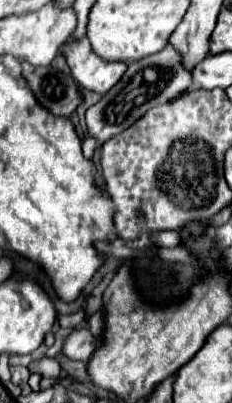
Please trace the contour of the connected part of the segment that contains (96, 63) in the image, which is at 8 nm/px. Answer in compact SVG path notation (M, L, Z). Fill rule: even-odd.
M87 38L81 42L67 42L65 44L65 60L71 68L73 78L91 92L105 94L109 92L125 74L125 62L107 62L97 56Z

